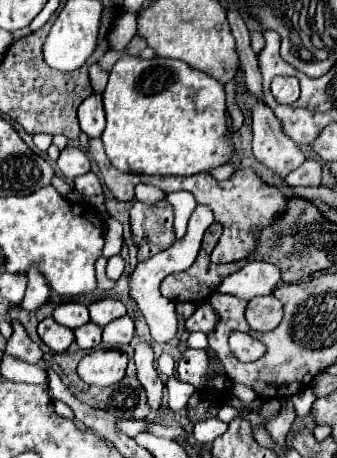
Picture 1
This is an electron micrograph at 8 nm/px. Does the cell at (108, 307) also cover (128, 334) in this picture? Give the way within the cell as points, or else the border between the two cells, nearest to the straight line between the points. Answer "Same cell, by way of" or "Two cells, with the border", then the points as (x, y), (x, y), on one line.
Two cells, with the border (102, 329), (105, 326), (107, 326), (107, 324), (110, 324), (111, 322), (117, 320), (117, 318), (121, 318), (121, 316), (126, 315)

